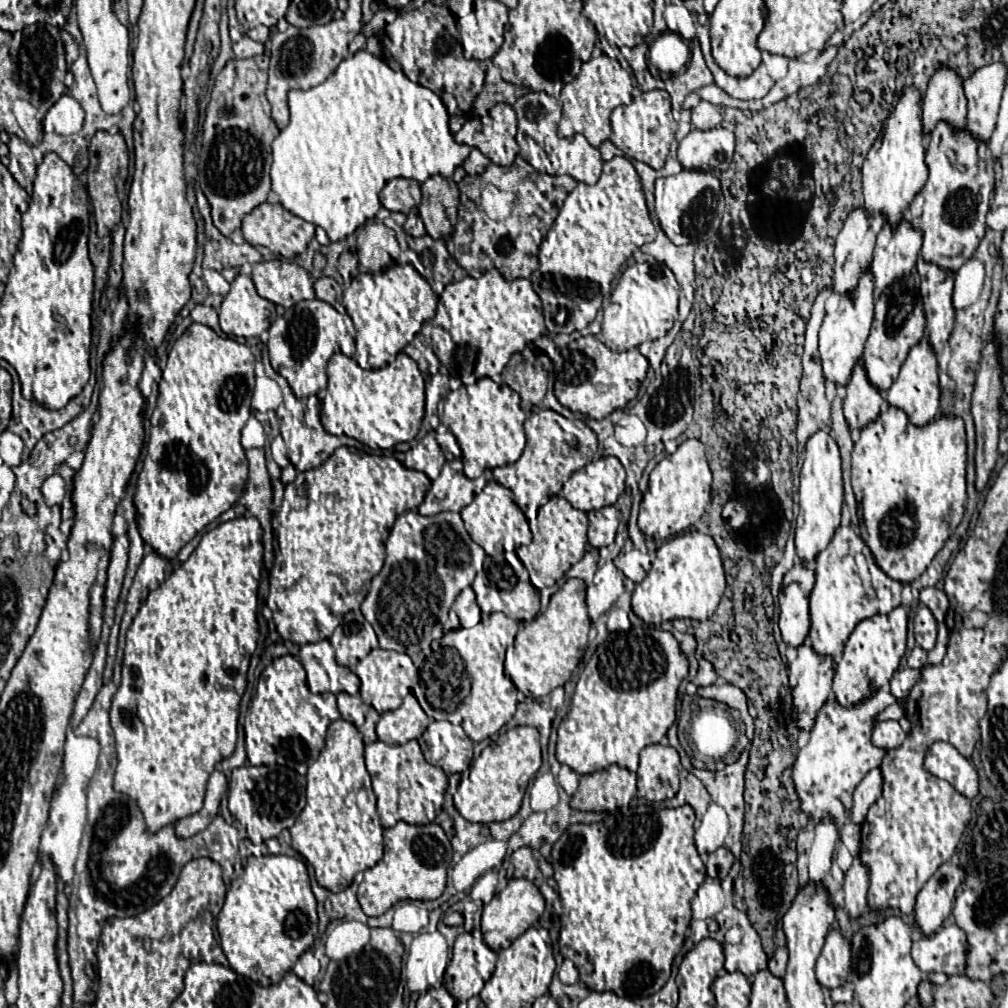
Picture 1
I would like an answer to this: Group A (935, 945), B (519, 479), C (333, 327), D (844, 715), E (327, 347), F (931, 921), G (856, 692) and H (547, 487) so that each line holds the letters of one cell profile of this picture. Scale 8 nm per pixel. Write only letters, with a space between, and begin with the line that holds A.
A
B H
C E
D
F
G

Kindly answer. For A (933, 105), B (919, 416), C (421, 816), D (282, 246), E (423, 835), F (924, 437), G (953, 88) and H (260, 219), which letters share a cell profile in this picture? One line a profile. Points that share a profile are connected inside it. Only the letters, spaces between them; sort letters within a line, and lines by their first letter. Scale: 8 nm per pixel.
A G
B
C
D H
E
F

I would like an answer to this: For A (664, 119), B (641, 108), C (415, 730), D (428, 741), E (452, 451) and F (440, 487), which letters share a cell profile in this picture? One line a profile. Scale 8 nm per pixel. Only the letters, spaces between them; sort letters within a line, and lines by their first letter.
A B
C
D
E
F

